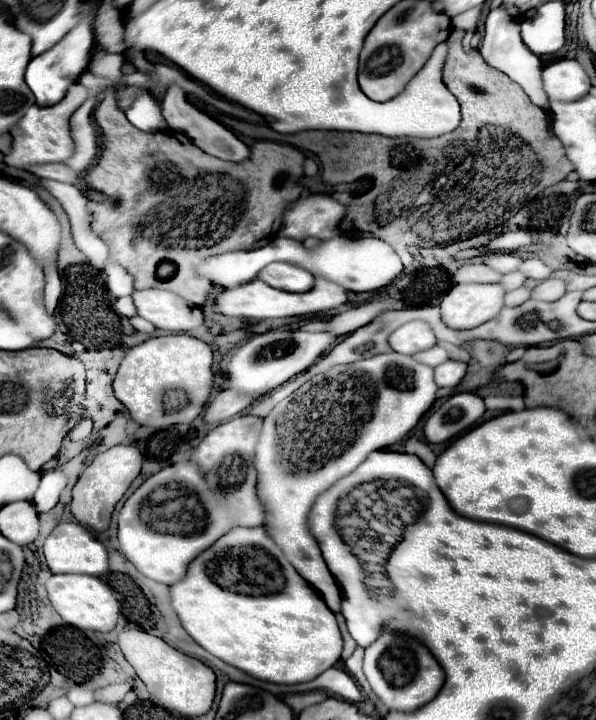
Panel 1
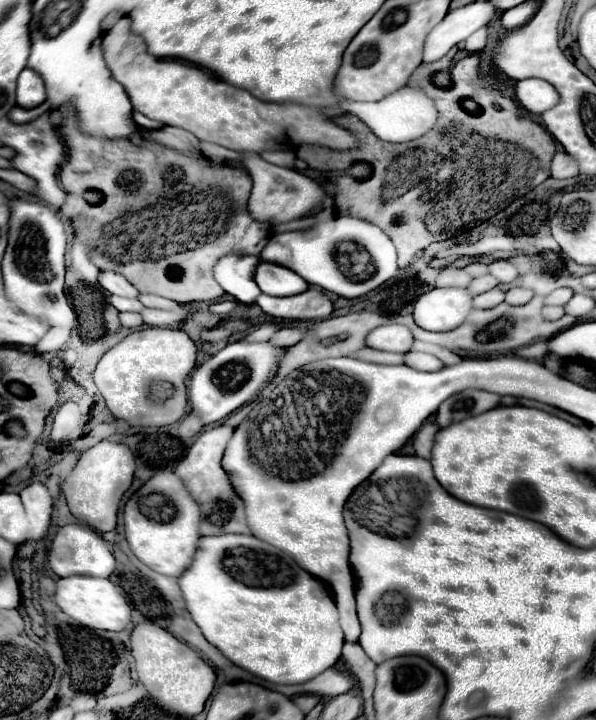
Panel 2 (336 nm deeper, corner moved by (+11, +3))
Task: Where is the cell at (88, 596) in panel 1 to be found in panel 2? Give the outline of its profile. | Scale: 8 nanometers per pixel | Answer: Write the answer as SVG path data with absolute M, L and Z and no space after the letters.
M64 577L58 579L58 589L54 595L54 601L58 607L70 615L78 625L88 629L108 629L108 631L122 631L130 625L132 617L132 603L126 595L126 591L112 583L110 579L98 579L98 577Z

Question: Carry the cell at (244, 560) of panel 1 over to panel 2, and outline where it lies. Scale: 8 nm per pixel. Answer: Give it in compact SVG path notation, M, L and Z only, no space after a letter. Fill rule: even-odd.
M252 535L202 537L194 563L188 567L188 571L184 571L178 583L186 599L186 609L202 629L202 635L234 665L260 679L280 685L304 683L320 675L324 669L330 669L340 659L344 633L340 633L338 609L326 583L300 569L300 565L294 563L294 559L284 551ZM228 555L232 555L232 575L224 569L224 559Z

